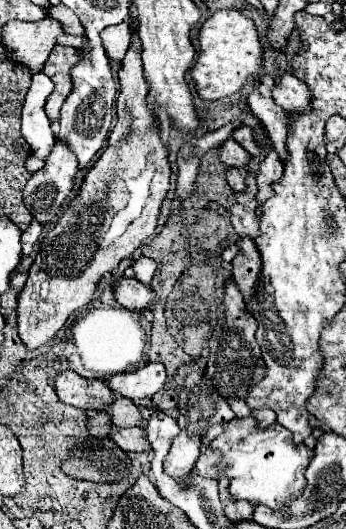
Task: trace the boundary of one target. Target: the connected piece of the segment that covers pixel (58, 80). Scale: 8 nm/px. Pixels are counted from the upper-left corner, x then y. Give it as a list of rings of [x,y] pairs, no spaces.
[[[56,44],[44,64],[44,72],[52,78],[54,92],[48,96],[46,100],[46,114],[52,122],[58,120],[62,102],[66,100],[66,94],[70,94],[72,90],[72,78],[70,78],[70,70],[72,66],[76,66],[82,60],[82,54],[72,48],[72,46],[60,46]]]

